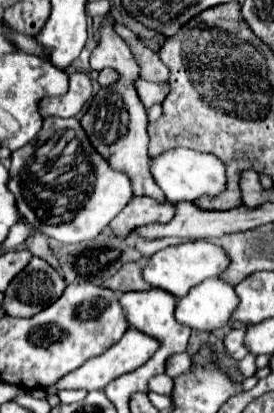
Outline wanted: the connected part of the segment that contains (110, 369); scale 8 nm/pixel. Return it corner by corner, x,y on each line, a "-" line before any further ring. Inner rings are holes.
128,328
128,332
122,336
122,340
118,344
114,344
112,348
108,348
102,356
96,356
92,360
88,360
86,364
82,364
78,370
66,374
58,384
54,384
54,388
46,388
48,394
52,392
58,392
62,388
84,388
84,390
104,390
104,386
122,376
122,374
128,374
132,370
136,370
138,366
142,366
156,350
158,350
160,342
156,338
150,338
150,336
144,336
140,330
136,328

